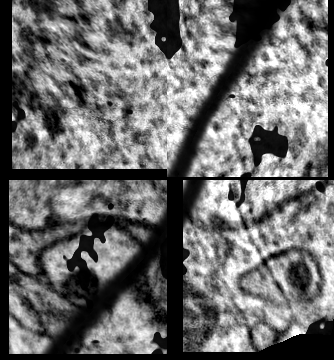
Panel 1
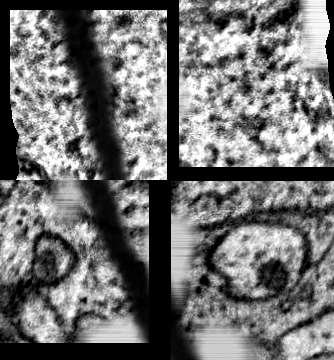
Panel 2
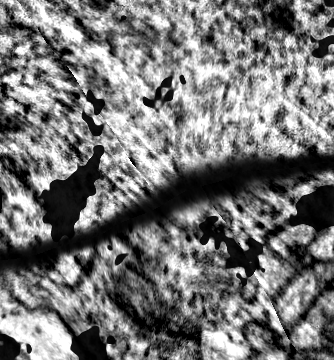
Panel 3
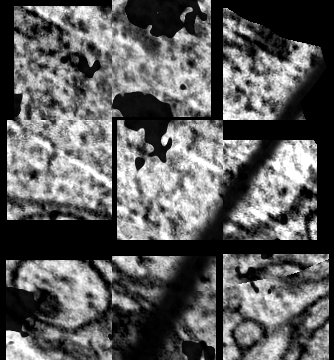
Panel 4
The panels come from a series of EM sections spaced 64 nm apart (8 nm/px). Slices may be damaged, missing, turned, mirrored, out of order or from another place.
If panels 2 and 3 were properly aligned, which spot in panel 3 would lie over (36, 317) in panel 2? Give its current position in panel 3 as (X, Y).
(290, 301)

